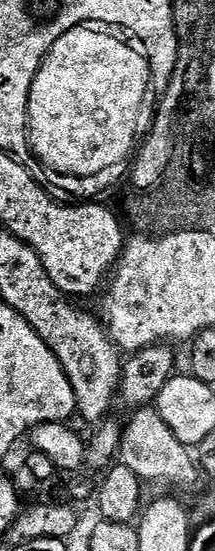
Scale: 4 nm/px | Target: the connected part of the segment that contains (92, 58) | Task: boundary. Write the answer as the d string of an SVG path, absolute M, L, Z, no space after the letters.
M94 25L64 33L44 57L30 90L34 159L43 168L55 167L71 174L75 181L93 180L118 160L135 154L140 139L138 118L146 103L146 90L152 87L145 55L137 46L129 47L109 33L114 34Z

